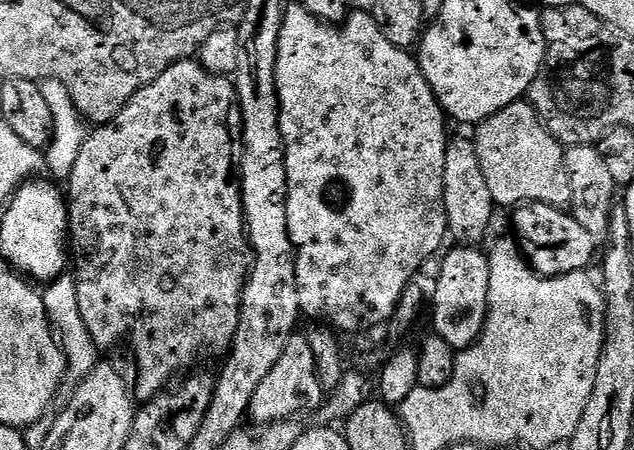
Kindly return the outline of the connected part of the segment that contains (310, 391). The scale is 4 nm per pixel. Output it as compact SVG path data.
M296 334L290 344L280 354L280 362L272 366L268 378L260 382L256 394L252 394L249 415L255 416L255 421L264 424L273 424L275 420L288 420L297 417L306 407L317 410L324 403L324 389L320 378L317 376L317 358L305 335Z

